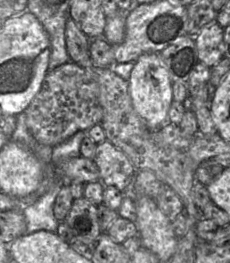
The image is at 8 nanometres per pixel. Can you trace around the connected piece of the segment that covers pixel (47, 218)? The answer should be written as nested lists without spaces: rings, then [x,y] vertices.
[[[58,177],[45,194],[24,208],[26,234],[39,230],[56,231],[59,221],[54,216],[53,206],[62,185],[70,185],[70,182]]]

